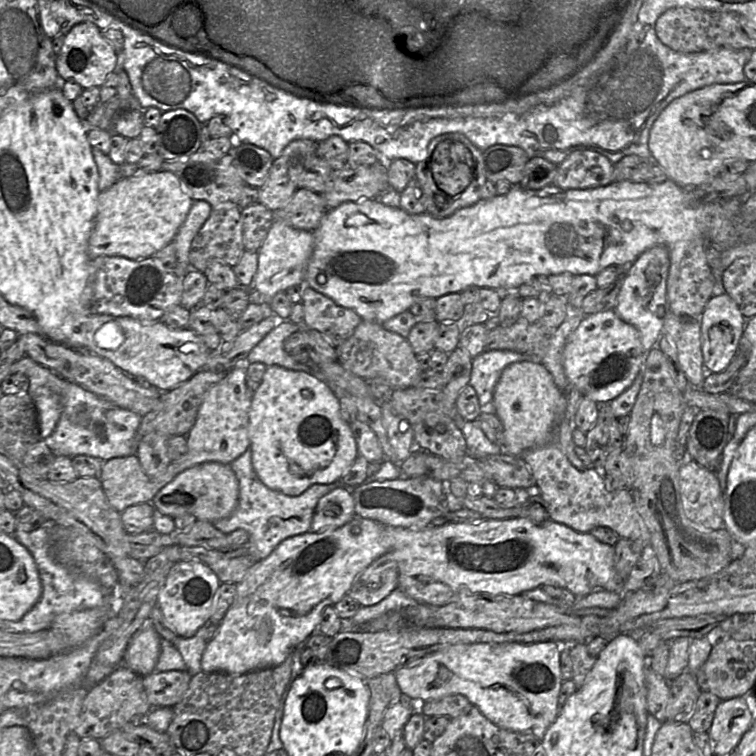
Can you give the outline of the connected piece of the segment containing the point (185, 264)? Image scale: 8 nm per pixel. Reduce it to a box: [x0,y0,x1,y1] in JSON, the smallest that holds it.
[172,200,212,276]

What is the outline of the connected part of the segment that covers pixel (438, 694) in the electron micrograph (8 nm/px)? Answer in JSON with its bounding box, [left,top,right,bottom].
[393,641,563,740]

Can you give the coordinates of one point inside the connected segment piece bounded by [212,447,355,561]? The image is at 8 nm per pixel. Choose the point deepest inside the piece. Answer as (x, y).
(269, 517)

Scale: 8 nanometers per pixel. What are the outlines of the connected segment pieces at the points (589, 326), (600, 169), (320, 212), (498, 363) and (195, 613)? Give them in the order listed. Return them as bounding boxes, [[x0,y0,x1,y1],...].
[[563,309,646,404],[553,150,614,190],[273,188,327,231],[469,350,529,408],[157,560,220,637]]

